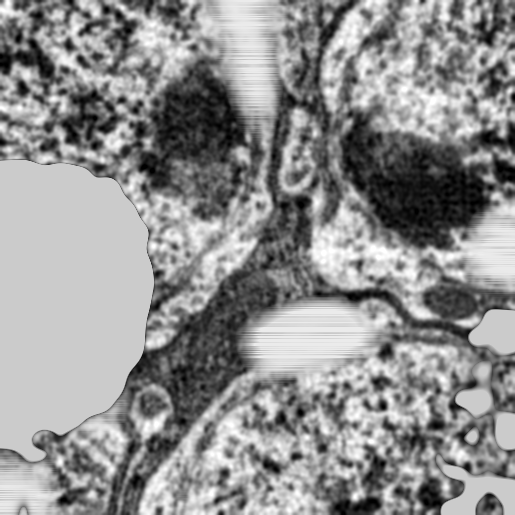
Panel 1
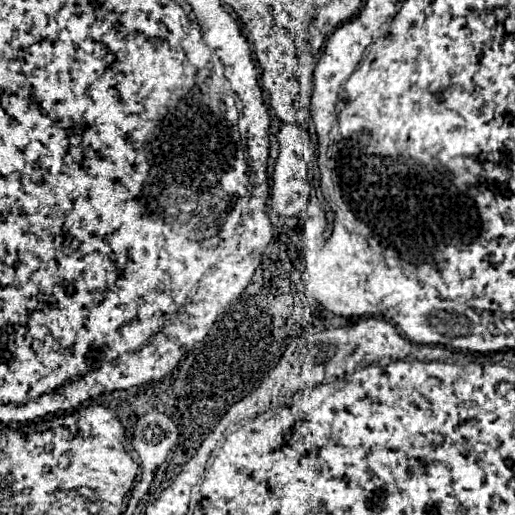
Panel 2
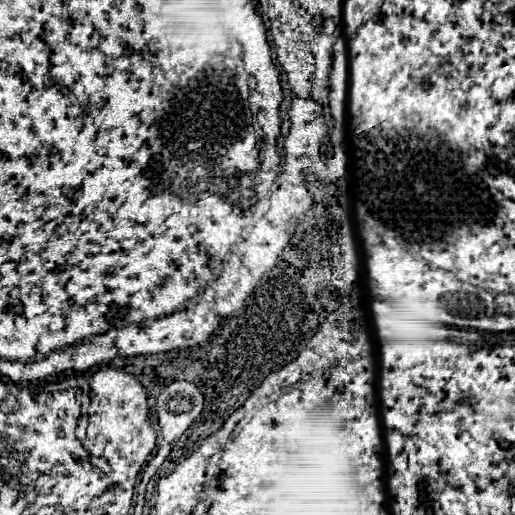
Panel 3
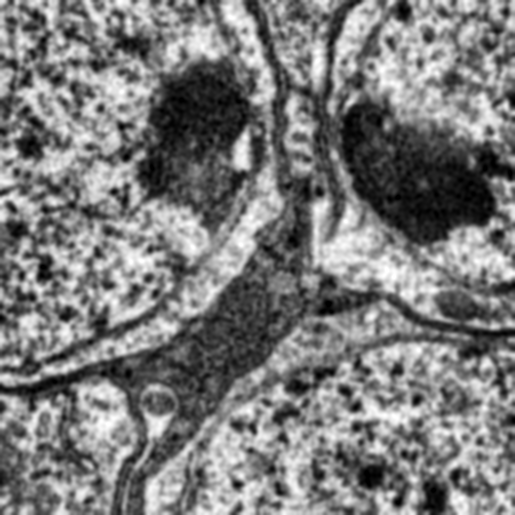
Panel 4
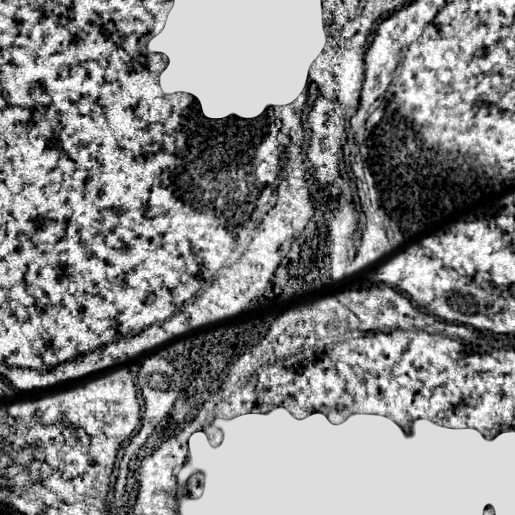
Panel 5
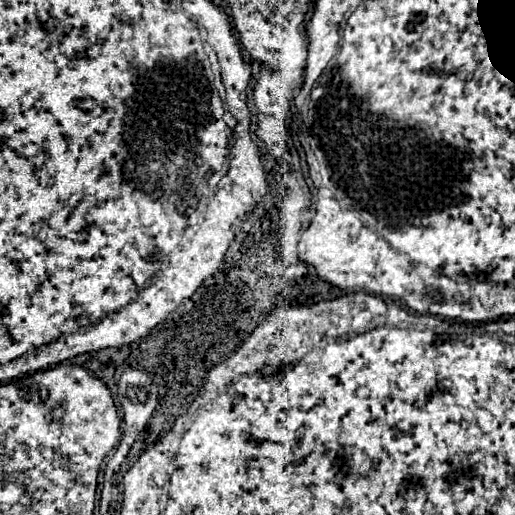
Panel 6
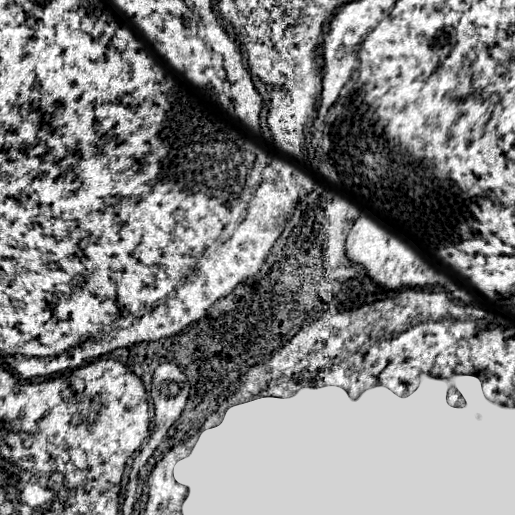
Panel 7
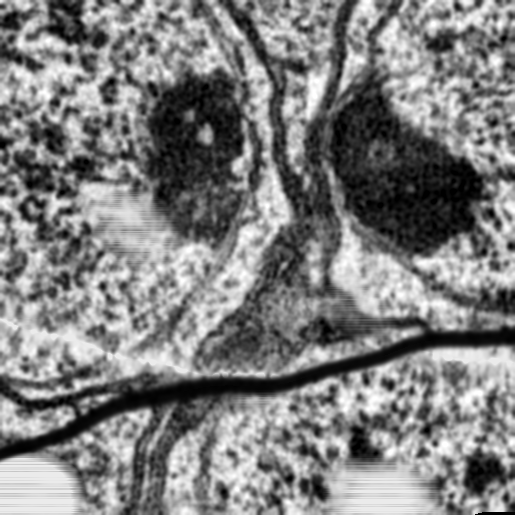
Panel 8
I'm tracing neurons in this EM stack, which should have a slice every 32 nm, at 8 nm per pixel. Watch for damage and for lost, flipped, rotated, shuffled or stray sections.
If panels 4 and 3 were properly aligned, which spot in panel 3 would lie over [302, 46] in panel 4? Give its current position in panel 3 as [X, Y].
[307, 49]

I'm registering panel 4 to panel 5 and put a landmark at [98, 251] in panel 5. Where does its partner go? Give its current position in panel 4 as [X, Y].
[79, 251]

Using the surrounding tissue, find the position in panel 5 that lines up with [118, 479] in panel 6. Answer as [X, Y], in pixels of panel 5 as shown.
[137, 466]

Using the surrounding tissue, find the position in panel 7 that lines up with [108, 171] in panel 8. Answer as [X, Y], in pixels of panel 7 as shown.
[111, 150]

